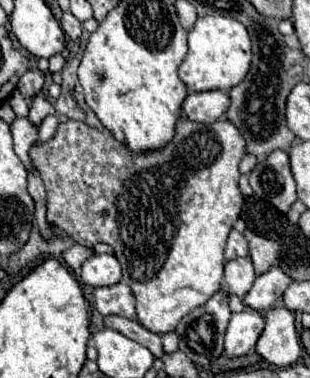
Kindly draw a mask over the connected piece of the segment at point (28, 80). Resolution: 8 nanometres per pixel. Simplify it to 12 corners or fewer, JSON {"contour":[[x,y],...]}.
{"contour":[[28,70],[22,76],[22,96],[34,98],[44,88],[40,70]]}

